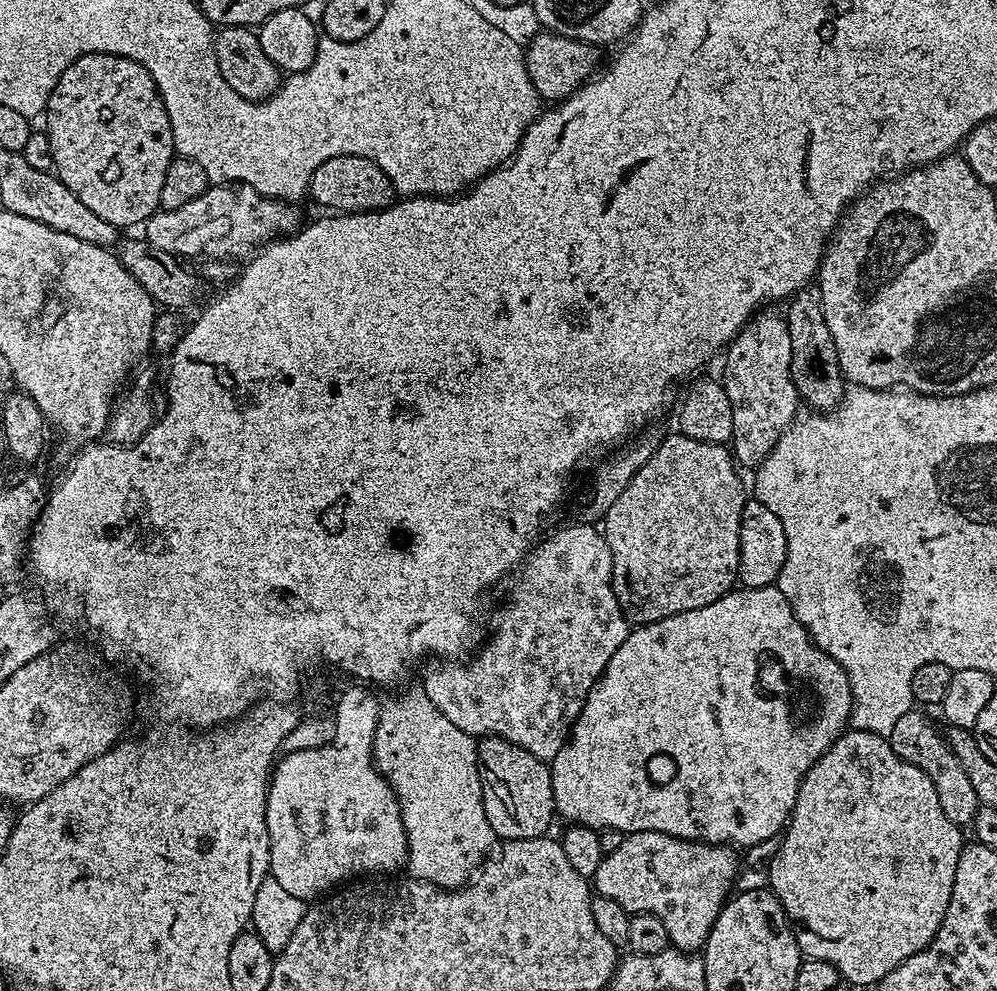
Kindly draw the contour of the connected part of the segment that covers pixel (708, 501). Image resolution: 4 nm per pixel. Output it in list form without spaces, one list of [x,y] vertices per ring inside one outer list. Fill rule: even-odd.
[[[681,434],[668,436],[664,441],[657,443],[646,461],[610,507],[608,513],[602,519],[602,531],[606,542],[610,546],[612,555],[612,585],[614,594],[618,598],[620,608],[633,625],[653,624],[656,620],[670,618],[674,614],[682,614],[686,610],[698,610],[702,606],[710,606],[710,602],[721,600],[728,592],[733,591],[740,575],[740,523],[742,522],[742,510],[746,503],[744,496],[744,484],[740,481],[741,473],[737,471],[738,465],[729,449],[723,444],[711,444],[710,442],[696,441],[694,438]]]

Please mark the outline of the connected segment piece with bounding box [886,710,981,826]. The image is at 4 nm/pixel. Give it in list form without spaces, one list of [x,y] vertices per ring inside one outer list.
[[[919,711],[902,714],[902,718],[894,722],[894,730],[890,730],[886,738],[888,744],[894,750],[894,754],[898,754],[898,758],[918,766],[918,770],[922,770],[928,775],[930,782],[934,782],[938,798],[942,802],[942,810],[946,810],[946,818],[950,818],[950,822],[961,826],[971,825],[981,802],[975,796],[974,787],[970,786],[961,763],[952,753],[949,741],[944,736],[940,737],[939,730]]]

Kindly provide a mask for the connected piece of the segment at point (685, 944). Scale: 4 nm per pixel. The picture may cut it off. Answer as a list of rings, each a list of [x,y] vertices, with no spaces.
[[[633,832],[625,835],[618,850],[605,855],[596,871],[594,888],[599,895],[614,898],[614,902],[618,902],[618,906],[622,906],[629,914],[649,912],[662,918],[669,945],[692,954],[703,949],[718,914],[730,899],[732,883],[740,868],[735,854],[727,844],[703,844],[701,840],[683,840],[661,832]]]

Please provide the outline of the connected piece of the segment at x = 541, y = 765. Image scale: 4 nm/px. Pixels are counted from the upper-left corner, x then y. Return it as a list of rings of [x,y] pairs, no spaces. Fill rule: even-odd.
[[[501,736],[483,737],[476,746],[476,759],[480,765],[480,781],[482,782],[486,818],[496,837],[507,842],[545,835],[549,831],[548,827],[552,824],[552,816],[554,820],[557,815],[551,767],[545,761],[534,758],[534,754],[522,750],[522,746],[514,746]]]

